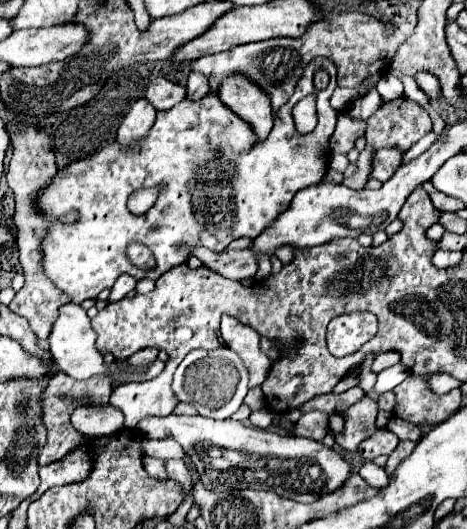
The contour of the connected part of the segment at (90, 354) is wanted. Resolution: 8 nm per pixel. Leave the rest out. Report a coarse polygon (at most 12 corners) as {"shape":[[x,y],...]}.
{"shape":[[64,304],[50,352],[74,380],[104,374],[86,310]]}

